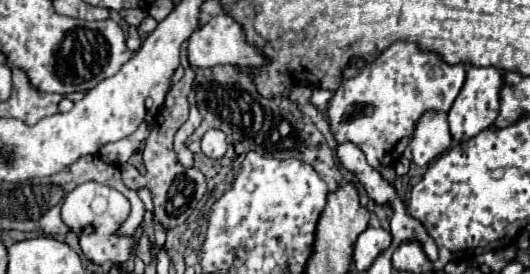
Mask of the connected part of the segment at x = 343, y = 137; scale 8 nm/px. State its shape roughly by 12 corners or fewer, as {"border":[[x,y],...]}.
{"border":[[397,42],[353,60],[327,106],[373,168],[425,112],[449,112],[465,66]]}

